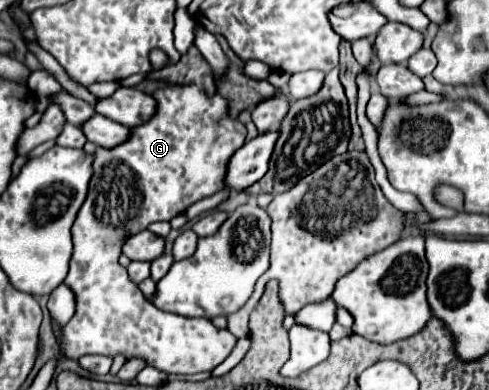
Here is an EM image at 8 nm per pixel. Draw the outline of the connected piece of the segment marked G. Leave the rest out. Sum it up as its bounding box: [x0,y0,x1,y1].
[62,84,246,374]

